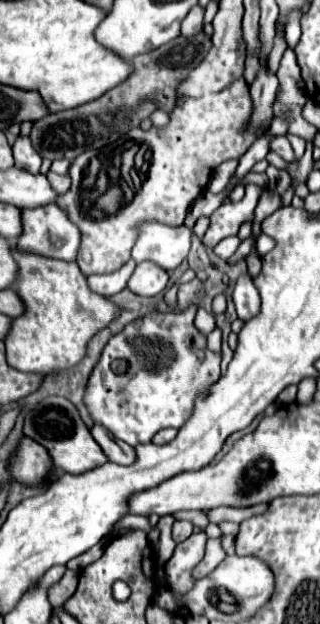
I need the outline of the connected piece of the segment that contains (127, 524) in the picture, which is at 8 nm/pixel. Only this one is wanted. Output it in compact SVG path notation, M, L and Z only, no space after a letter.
M126 515L121 520L119 520L108 537L113 537L114 533L118 532L123 528L141 529L149 534L149 531L153 528L146 516L142 515Z

